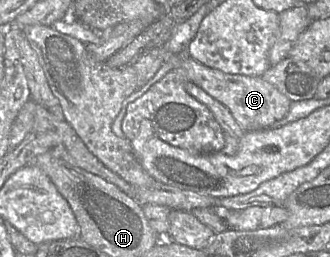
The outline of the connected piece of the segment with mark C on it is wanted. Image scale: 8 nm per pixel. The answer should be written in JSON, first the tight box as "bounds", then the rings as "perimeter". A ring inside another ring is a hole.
{"bounds":[163,49,291,132],"perimeter":[[[166,49],[163,53],[163,62],[174,63],[174,68],[183,70],[189,81],[221,102],[244,132],[267,129],[271,124],[282,119],[289,111],[291,100],[260,76],[224,73],[201,64],[187,54],[175,55]]]}

